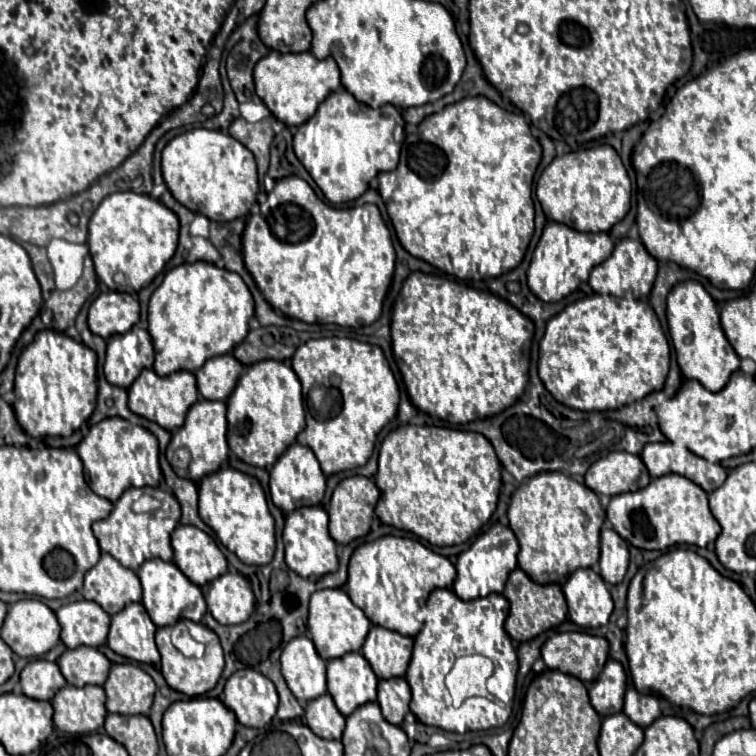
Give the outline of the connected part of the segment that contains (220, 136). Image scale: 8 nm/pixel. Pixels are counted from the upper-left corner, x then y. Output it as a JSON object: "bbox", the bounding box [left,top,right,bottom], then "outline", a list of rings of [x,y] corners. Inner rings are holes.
{"bbox":[161,129,259,221],"outline":[[[191,129],[171,139],[161,159],[163,179],[173,197],[213,221],[233,221],[245,217],[259,191],[257,165],[253,153],[237,139],[215,129]]]}

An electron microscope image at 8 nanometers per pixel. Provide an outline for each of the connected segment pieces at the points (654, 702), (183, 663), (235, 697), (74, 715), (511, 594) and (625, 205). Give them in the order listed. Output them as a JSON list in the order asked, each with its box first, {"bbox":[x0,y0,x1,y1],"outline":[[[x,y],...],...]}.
[{"bbox":[623,687,661,727],"outline":[[[631,687],[625,695],[623,713],[631,721],[635,721],[639,727],[647,727],[647,725],[651,725],[651,721],[655,721],[661,715],[659,699],[655,695],[643,695]]]},{"bbox":[155,621,225,697],"outline":[[[185,621],[185,625],[187,625],[189,633],[195,639],[205,643],[205,655],[203,655],[203,659],[183,657],[183,653],[177,651],[173,647],[173,643],[171,643],[171,627],[159,627],[157,635],[155,635],[155,641],[157,641],[159,653],[161,653],[161,673],[163,673],[167,685],[171,689],[185,693],[187,697],[201,697],[201,695],[205,695],[207,691],[211,691],[217,685],[225,666],[224,651],[221,649],[221,641],[219,641],[219,637],[217,637],[217,633],[213,629],[209,629],[203,623],[193,623],[193,621]]]},{"bbox":[223,669,279,727],"outline":[[[241,669],[227,679],[223,703],[237,715],[239,723],[247,727],[265,727],[277,711],[279,697],[273,681],[263,673]]]},{"bbox":[51,685,107,733],"outline":[[[99,685],[59,689],[51,699],[55,709],[53,723],[65,733],[91,733],[99,729],[107,717],[105,691]]]},{"bbox":[503,567,567,641],"outline":[[[517,567],[509,575],[509,581],[505,585],[503,595],[511,603],[511,609],[509,609],[509,615],[507,615],[507,621],[505,621],[505,631],[515,641],[529,641],[529,639],[537,637],[539,633],[543,633],[551,627],[552,629],[556,628],[559,623],[567,619],[567,601],[565,601],[561,587],[555,585],[555,583],[539,585],[521,567]]]},{"bbox":[537,145,631,233],"outline":[[[611,145],[579,149],[555,157],[537,181],[537,199],[551,221],[565,221],[585,233],[609,231],[631,207],[631,181],[619,153]]]}]

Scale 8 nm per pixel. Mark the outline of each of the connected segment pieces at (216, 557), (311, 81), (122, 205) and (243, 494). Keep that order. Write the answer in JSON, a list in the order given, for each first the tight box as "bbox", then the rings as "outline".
[{"bbox":[171,525,227,585],"outline":[[[177,525],[171,533],[175,565],[195,585],[205,585],[227,571],[227,559],[215,539],[193,525]]]},{"bbox":[253,51,341,125],"outline":[[[271,51],[265,55],[253,71],[255,93],[269,107],[269,111],[285,125],[301,125],[313,117],[317,105],[331,93],[341,89],[337,63],[327,57],[323,61],[315,59],[311,51],[305,53],[279,53]]]},{"bbox":[89,191,177,293],"outline":[[[119,191],[107,195],[89,221],[89,253],[95,263],[97,277],[111,291],[137,293],[149,285],[177,249],[177,215],[165,209],[159,199],[135,191]]]},{"bbox":[199,467,275,565],"outline":[[[223,467],[217,473],[203,477],[201,485],[199,485],[199,513],[201,513],[201,519],[205,521],[205,525],[211,527],[217,533],[219,541],[229,551],[233,551],[243,563],[247,563],[247,565],[267,565],[273,559],[273,553],[275,553],[275,523],[273,523],[273,515],[269,513],[263,487],[255,477],[245,475],[245,473],[241,473],[233,467]]]}]

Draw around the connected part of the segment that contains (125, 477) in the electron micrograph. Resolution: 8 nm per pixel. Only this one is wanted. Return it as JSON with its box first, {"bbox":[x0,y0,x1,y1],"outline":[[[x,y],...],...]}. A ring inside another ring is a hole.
{"bbox":[77,417,161,503],"outline":[[[109,417],[91,427],[89,435],[77,445],[77,453],[85,465],[85,475],[89,479],[89,487],[115,503],[121,493],[129,487],[157,487],[161,479],[159,469],[159,447],[153,433],[143,429],[141,425],[133,425],[121,417]]]}

